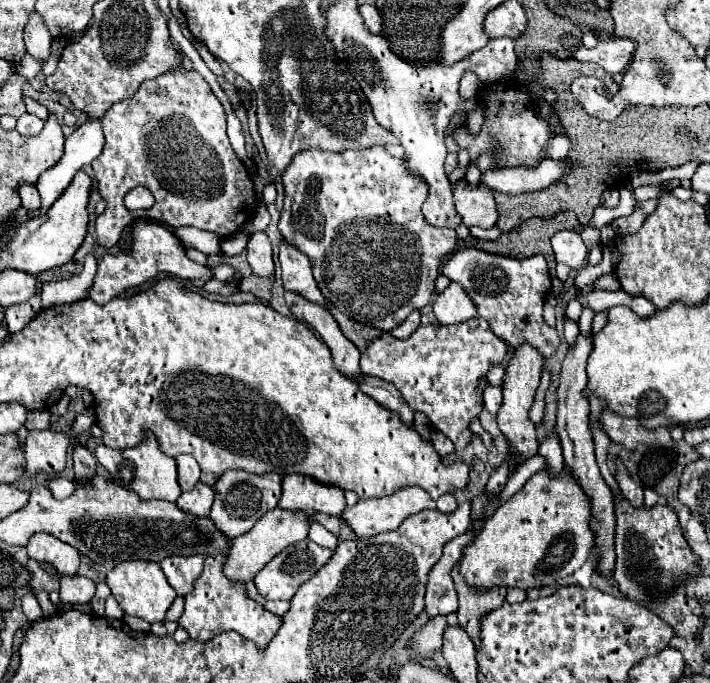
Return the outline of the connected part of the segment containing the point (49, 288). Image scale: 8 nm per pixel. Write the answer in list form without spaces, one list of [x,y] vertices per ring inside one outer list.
[[[88,253],[84,269],[78,277],[44,283],[44,287],[42,287],[42,307],[66,305],[66,303],[74,303],[74,301],[84,299],[88,295],[88,289],[92,287],[94,273],[96,273],[96,257],[94,257],[94,253]]]

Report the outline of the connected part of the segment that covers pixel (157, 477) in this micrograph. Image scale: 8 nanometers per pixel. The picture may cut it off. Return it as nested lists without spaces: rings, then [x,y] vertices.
[[[148,435],[146,441],[140,443],[138,447],[124,449],[124,451],[112,451],[106,445],[98,445],[94,455],[110,471],[112,481],[116,485],[136,491],[142,499],[160,499],[160,501],[174,503],[182,493],[176,475],[176,461],[160,451],[154,435]]]

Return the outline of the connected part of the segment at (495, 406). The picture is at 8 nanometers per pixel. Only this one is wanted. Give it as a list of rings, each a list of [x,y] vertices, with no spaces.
[[[488,385],[488,387],[484,389],[482,399],[484,399],[484,407],[486,407],[492,415],[496,415],[498,409],[500,409],[500,405],[502,405],[502,389],[500,389],[498,385]]]

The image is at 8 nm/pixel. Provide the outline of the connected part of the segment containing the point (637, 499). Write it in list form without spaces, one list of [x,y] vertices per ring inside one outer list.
[[[614,457],[614,465],[616,465],[616,481],[618,481],[618,487],[624,493],[624,497],[628,501],[632,501],[632,505],[642,507],[644,505],[644,491],[642,491],[642,487],[632,481],[632,477],[628,475],[628,469],[624,467],[620,457]]]

